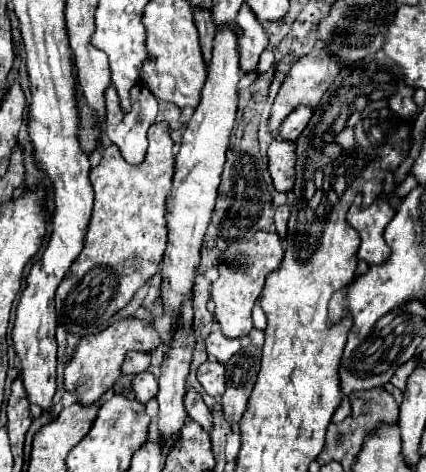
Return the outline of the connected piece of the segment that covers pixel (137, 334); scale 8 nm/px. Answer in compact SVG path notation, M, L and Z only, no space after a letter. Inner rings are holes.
M122 318L116 324L108 326L106 330L92 334L88 338L82 338L72 360L68 362L66 370L64 370L64 384L68 392L78 394L78 402L80 404L94 404L102 394L106 394L106 390L110 386L114 386L114 382L120 378L120 366L124 362L126 352L130 350L138 350L138 352L152 352L158 342L162 342L158 338L158 332L152 326L150 318Z

